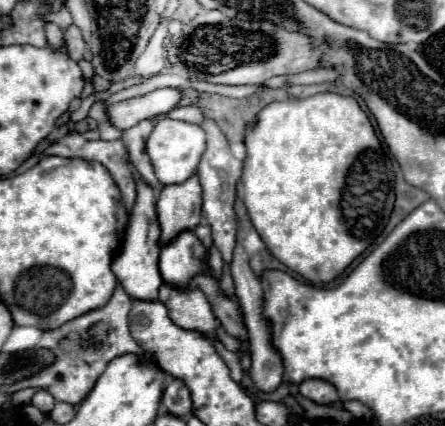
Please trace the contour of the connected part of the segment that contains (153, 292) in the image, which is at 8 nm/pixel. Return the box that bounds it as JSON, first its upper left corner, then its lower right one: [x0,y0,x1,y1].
[112,174,162,300]

